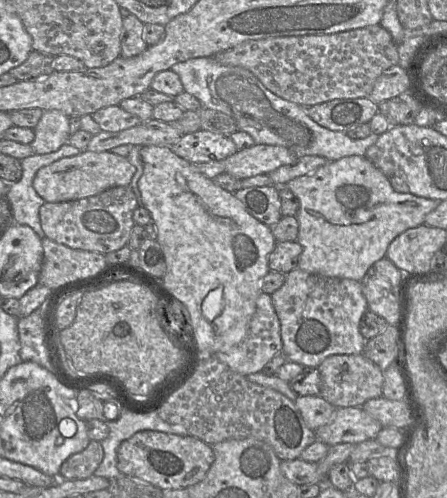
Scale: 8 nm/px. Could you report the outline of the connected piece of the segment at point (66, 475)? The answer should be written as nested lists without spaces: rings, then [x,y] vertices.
[[[90,440],[87,447],[69,456],[61,465],[59,479],[79,480],[94,475],[104,457],[99,441]]]

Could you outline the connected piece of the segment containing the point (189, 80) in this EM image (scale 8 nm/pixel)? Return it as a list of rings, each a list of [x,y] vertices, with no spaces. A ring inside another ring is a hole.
[[[214,57],[192,58],[179,62],[171,67],[181,79],[184,91],[196,97],[203,108],[208,108],[231,116],[237,124],[238,130],[248,133],[256,144],[284,146],[297,157],[322,156],[328,161],[335,161],[347,156],[365,156],[367,149],[373,145],[380,135],[371,133],[363,139],[352,139],[346,132],[332,131],[316,123],[308,114],[307,108],[285,100],[269,89],[248,69],[240,66],[222,65]]]

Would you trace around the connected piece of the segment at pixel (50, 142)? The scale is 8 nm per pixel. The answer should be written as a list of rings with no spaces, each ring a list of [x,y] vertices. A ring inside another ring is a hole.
[[[59,110],[44,111],[39,123],[33,129],[35,138],[30,144],[34,154],[55,152],[66,144],[69,134],[70,117]]]

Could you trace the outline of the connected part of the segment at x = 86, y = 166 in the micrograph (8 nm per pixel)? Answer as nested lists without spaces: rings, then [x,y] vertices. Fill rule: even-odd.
[[[86,150],[40,168],[33,179],[33,188],[45,202],[73,201],[95,196],[113,187],[128,186],[135,171],[135,167],[124,156],[110,151]]]

